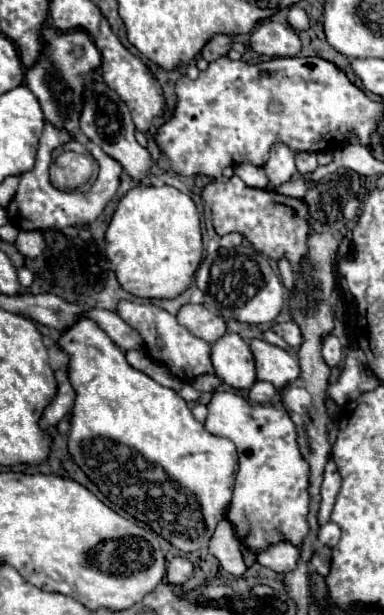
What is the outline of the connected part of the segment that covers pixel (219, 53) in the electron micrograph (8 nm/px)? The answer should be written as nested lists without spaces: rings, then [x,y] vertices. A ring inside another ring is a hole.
[[[214,35],[200,51],[200,55],[206,61],[216,61],[220,57],[224,57],[228,53],[228,45],[230,45],[230,37],[228,35]]]

